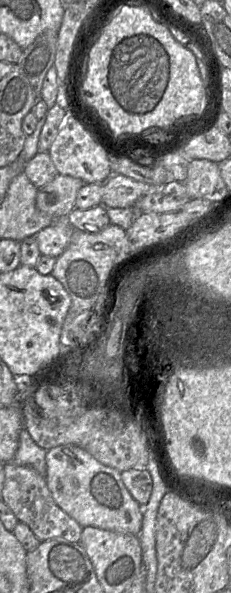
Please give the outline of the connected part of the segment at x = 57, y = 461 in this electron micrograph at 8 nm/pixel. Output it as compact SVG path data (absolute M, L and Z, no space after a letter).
M60 445L47 450L45 460L45 480L55 503L81 527L139 536L142 506L125 487L119 471L100 463L86 450L74 445Z

